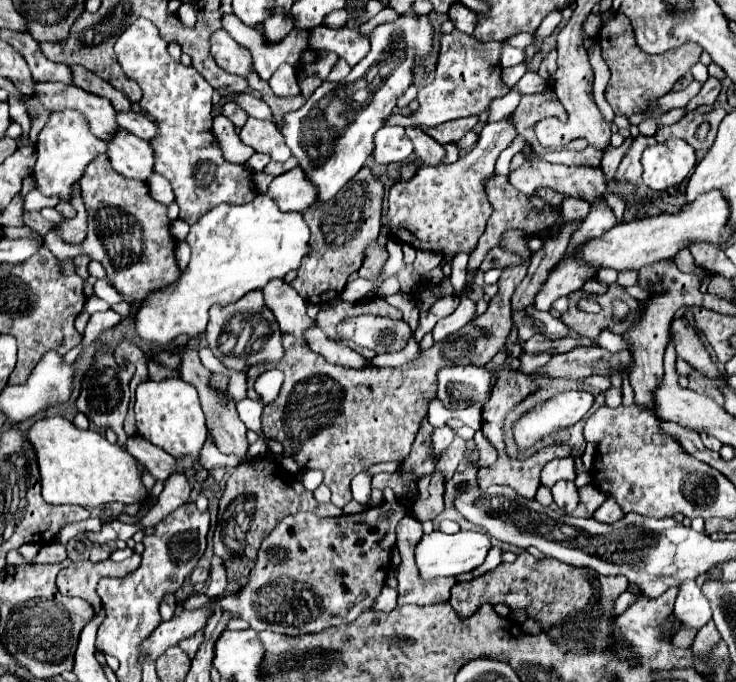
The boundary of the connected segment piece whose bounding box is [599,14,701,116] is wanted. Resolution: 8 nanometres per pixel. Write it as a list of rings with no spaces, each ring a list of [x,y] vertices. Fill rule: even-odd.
[[[615,14],[605,26],[601,26],[603,32],[599,32],[599,46],[603,60],[611,68],[611,80],[607,84],[609,104],[613,110],[617,110],[623,116],[631,116],[635,112],[641,112],[645,104],[657,96],[663,96],[673,88],[673,84],[683,78],[693,64],[699,62],[701,48],[699,44],[683,44],[679,48],[673,48],[665,54],[649,56],[633,44],[633,28],[629,24],[629,18],[623,14]],[[619,102],[619,104],[615,104]]]

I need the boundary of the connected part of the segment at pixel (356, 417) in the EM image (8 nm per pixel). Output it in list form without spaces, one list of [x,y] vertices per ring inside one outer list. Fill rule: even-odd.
[[[520,230],[507,231],[499,247],[521,254],[525,262],[503,270],[499,278],[499,294],[489,302],[483,316],[445,340],[435,342],[429,350],[419,350],[419,358],[411,364],[407,362],[397,368],[345,368],[329,364],[323,356],[315,354],[305,340],[283,334],[283,358],[279,362],[261,362],[249,368],[251,398],[257,396],[253,382],[261,372],[273,368],[283,370],[285,380],[281,392],[263,412],[263,432],[267,438],[281,442],[285,446],[283,454],[293,456],[299,468],[325,472],[325,484],[333,494],[331,502],[335,506],[343,508],[353,500],[349,484],[361,470],[379,462],[405,460],[421,420],[427,414],[427,406],[435,398],[439,370],[453,364],[485,366],[501,350],[501,344],[505,344],[513,328],[511,296],[527,274],[531,254],[527,250],[527,236]]]

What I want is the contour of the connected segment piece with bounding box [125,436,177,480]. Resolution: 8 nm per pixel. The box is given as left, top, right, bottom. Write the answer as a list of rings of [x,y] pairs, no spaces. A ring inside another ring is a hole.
[[[129,436],[125,442],[125,450],[135,456],[139,464],[143,464],[155,476],[155,480],[167,480],[175,470],[177,460],[173,460],[173,456],[169,456],[165,450],[149,444],[141,436]]]

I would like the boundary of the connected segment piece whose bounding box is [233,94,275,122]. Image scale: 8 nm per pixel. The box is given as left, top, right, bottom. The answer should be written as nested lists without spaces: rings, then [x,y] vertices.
[[[245,94],[245,96],[233,96],[233,100],[237,104],[241,104],[241,108],[245,108],[245,112],[249,112],[249,116],[259,118],[259,120],[271,120],[271,122],[275,122],[275,116],[273,116],[271,108],[261,98]]]

